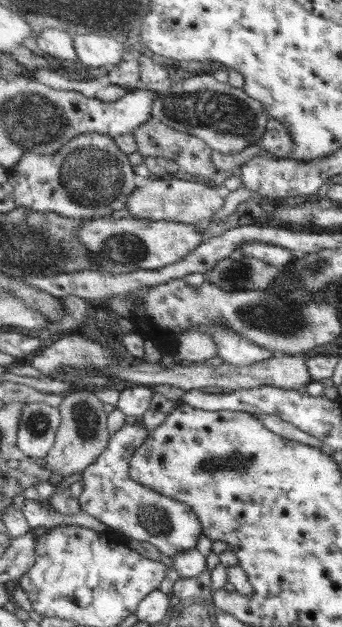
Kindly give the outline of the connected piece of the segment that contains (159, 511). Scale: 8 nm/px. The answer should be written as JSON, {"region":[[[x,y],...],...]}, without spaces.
{"region":[[[140,422],[127,424],[113,434],[109,448],[98,457],[96,463],[83,472],[86,489],[79,500],[84,511],[105,523],[113,533],[117,532],[128,539],[149,541],[164,555],[174,559],[176,555],[198,547],[200,535],[205,533],[205,525],[192,506],[133,478],[133,457],[152,433]]]}

